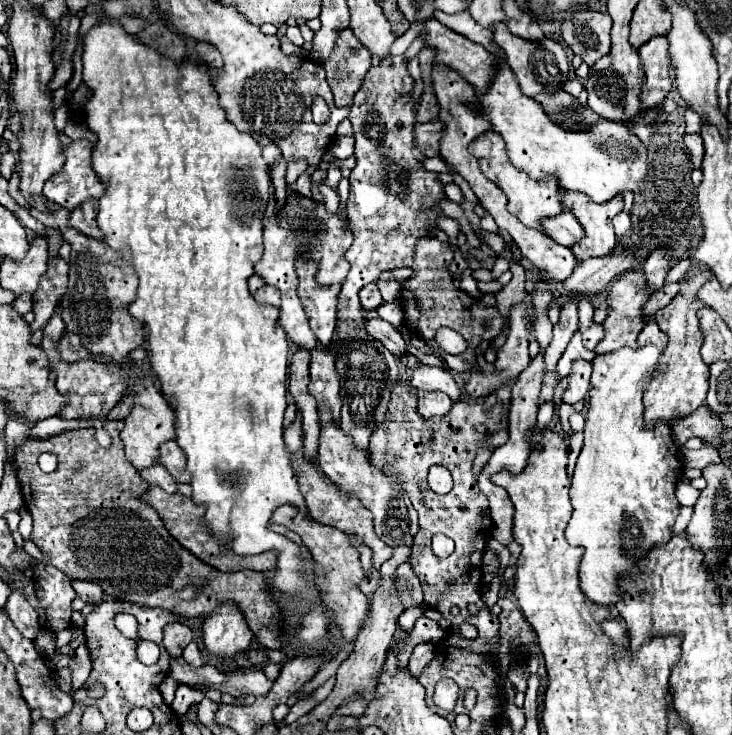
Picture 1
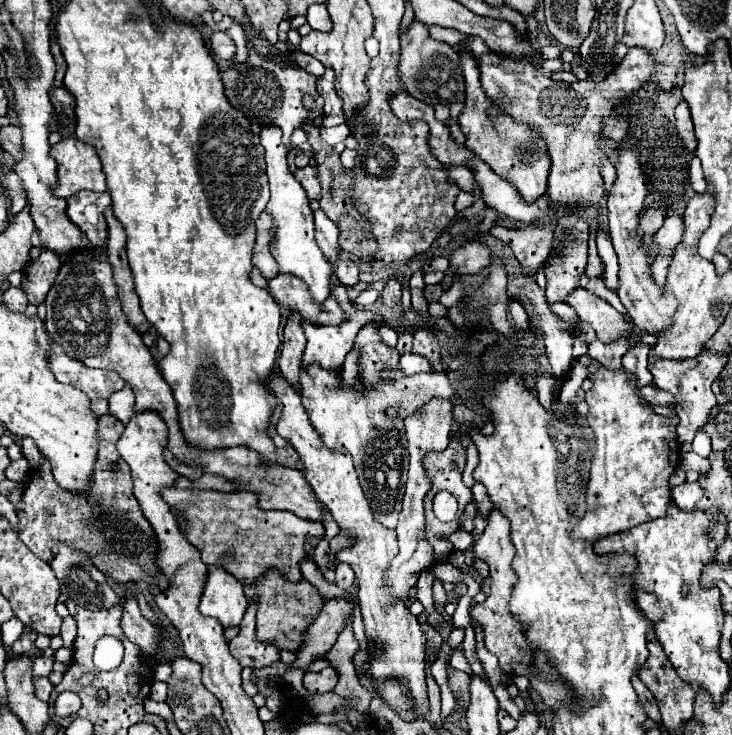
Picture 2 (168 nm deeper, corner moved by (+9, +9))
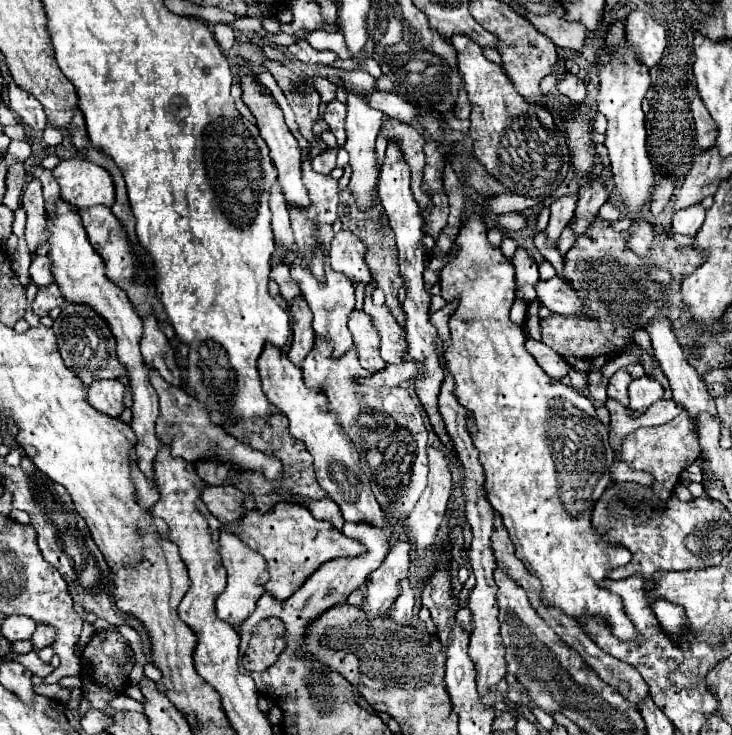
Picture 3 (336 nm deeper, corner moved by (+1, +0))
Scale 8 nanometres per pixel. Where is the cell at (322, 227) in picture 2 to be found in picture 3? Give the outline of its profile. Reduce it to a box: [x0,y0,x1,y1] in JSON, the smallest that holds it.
[330,230,372,284]

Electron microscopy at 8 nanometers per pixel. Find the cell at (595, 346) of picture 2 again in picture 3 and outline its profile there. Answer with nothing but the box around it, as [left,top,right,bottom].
[608,370,632,404]

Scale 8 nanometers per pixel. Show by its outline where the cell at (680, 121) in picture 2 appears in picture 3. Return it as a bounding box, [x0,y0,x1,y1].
[692,98,714,150]

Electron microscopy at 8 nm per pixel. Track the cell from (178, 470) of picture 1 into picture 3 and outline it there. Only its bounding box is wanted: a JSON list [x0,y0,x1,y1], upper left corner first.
[202,484,244,522]

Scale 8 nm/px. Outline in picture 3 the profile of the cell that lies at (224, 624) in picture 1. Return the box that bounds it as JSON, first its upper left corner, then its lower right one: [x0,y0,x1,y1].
[216,532,268,628]

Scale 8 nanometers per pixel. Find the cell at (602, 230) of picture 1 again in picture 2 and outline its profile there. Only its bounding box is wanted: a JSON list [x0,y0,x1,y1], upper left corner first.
[466,37,652,205]

